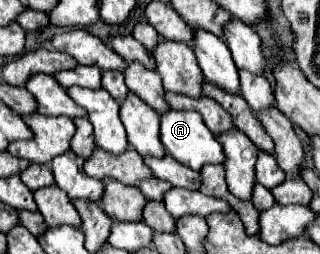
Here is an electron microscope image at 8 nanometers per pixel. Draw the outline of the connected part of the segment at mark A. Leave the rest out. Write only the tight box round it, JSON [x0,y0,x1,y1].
[160,110,224,170]

